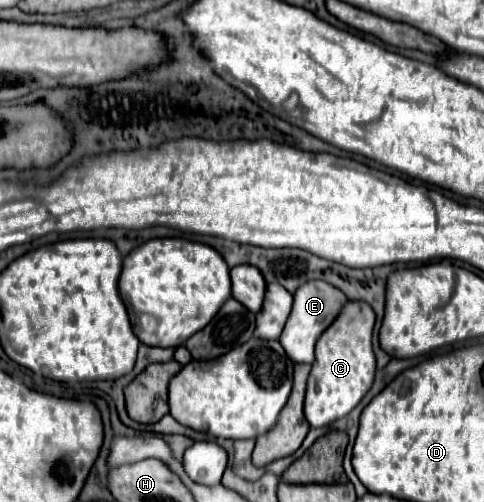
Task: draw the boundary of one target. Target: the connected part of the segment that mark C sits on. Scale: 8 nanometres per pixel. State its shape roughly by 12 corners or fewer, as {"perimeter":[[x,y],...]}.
{"perimeter":[[348,302],[318,338],[312,428],[344,418],[376,374],[374,318]]}

